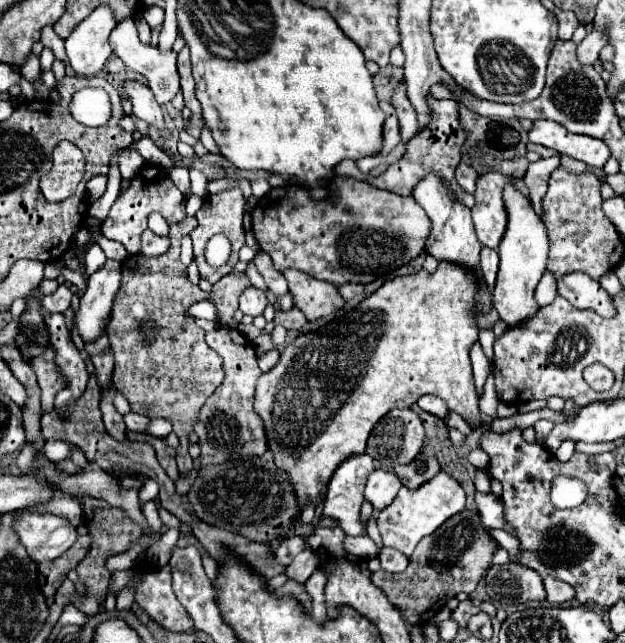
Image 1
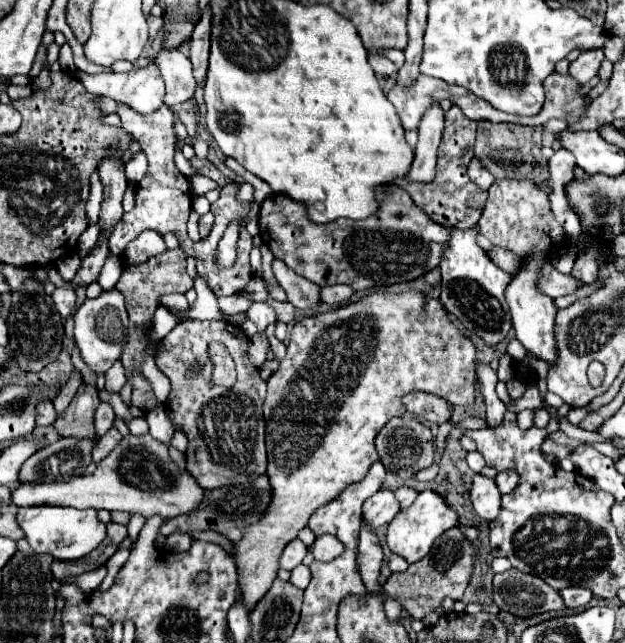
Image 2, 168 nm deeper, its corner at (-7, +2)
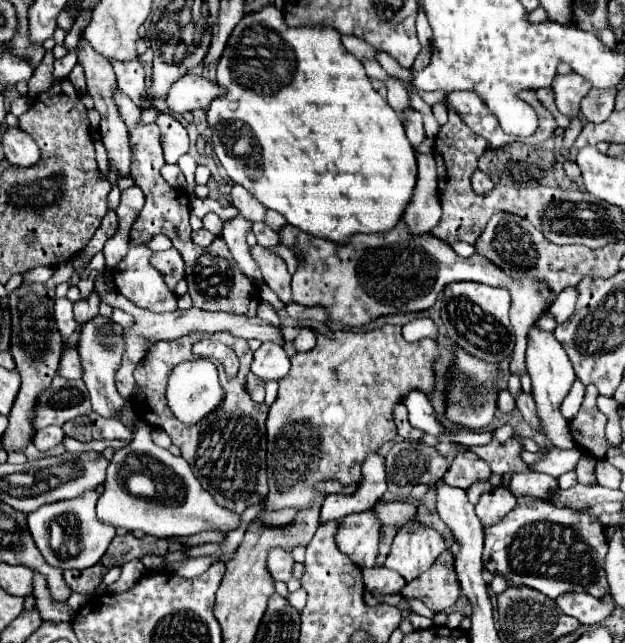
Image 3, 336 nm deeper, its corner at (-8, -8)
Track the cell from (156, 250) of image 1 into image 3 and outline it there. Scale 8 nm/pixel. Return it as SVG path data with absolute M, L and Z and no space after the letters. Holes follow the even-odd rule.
M130 247L126 259L122 259L122 263L118 263L116 269L112 269L116 289L132 303L148 311L176 311L176 297L164 285L162 275L152 267L152 255L154 251L150 247Z

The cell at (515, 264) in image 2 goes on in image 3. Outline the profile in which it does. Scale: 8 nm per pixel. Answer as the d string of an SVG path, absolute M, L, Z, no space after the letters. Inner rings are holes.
M404 219L386 231L374 235L352 235L348 243L334 243L330 239L320 239L306 235L304 231L286 225L280 235L280 245L292 249L298 259L296 273L292 275L294 303L300 305L324 305L332 321L340 321L348 327L360 327L380 315L422 311L434 305L438 293L452 281L478 281L492 287L502 287L512 295L510 321L516 335L516 347L510 361L512 375L526 375L526 337L528 327L538 321L542 313L548 311L554 291L546 287L540 279L514 279L498 265L490 263L486 257L474 253L472 257L460 257L450 243L434 237L432 233L414 235L410 233Z

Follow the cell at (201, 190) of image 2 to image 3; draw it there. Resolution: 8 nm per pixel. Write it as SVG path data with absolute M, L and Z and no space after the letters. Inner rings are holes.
M242 215L230 219L224 223L224 231L222 231L222 237L234 257L234 261L238 263L238 267L242 269L242 273L246 277L250 277L252 281L260 283L262 275L260 275L260 269L256 267L250 251L248 251L248 243L246 243L246 235L248 231L252 231L252 223L248 219L244 219Z

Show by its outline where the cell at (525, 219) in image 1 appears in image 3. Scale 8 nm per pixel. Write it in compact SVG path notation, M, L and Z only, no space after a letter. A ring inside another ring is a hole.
M532 325L528 331L528 351L526 351L526 367L528 375L532 379L532 391L534 401L538 407L538 417L542 419L542 433L558 447L558 449L572 449L574 439L568 431L568 421L562 419L558 407L562 399L568 395L572 383L574 383L574 369L572 363L564 351L564 347L558 343L554 333L540 329L538 325Z

